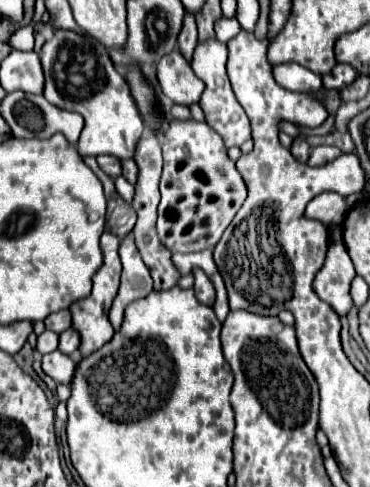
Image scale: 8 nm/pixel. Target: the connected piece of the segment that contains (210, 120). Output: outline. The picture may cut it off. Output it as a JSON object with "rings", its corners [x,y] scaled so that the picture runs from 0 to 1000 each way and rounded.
{"rings":[[[565,78],[565,82],[532,90],[532,99],[522,107],[516,140],[522,140],[527,156],[554,168],[554,185],[538,205],[538,218],[549,222],[554,251],[603,283],[608,300],[624,304],[624,300],[651,300],[657,292],[678,287],[678,263],[673,263],[673,242],[668,242],[662,226],[651,222],[651,214],[641,209],[641,201],[624,185],[608,131],[614,131],[614,90],[592,86],[586,78]]]}

